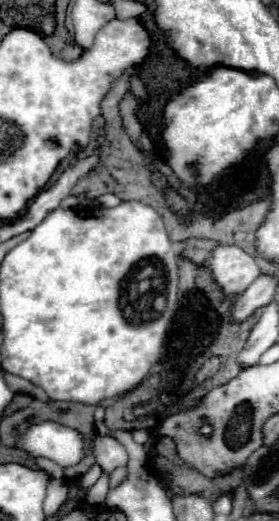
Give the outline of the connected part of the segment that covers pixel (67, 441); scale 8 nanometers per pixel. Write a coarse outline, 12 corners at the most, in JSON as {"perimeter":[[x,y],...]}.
{"perimeter":[[42,421],[30,425],[16,447],[60,467],[78,465],[78,431]]}

